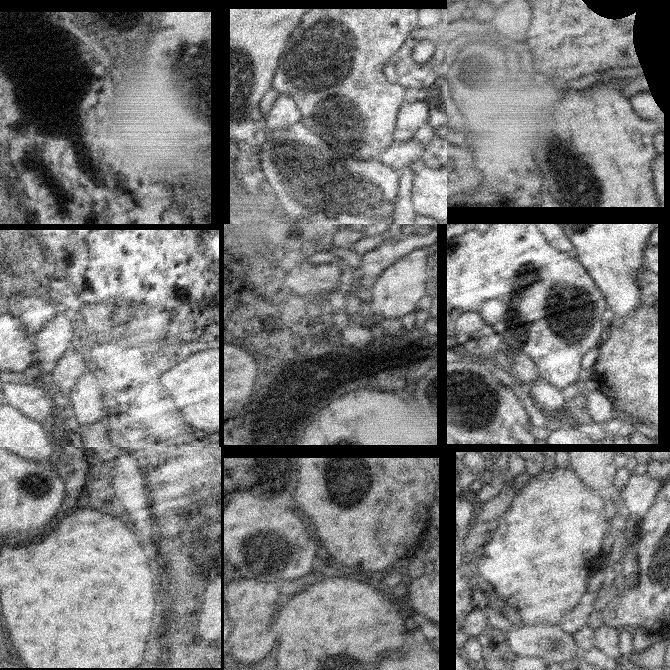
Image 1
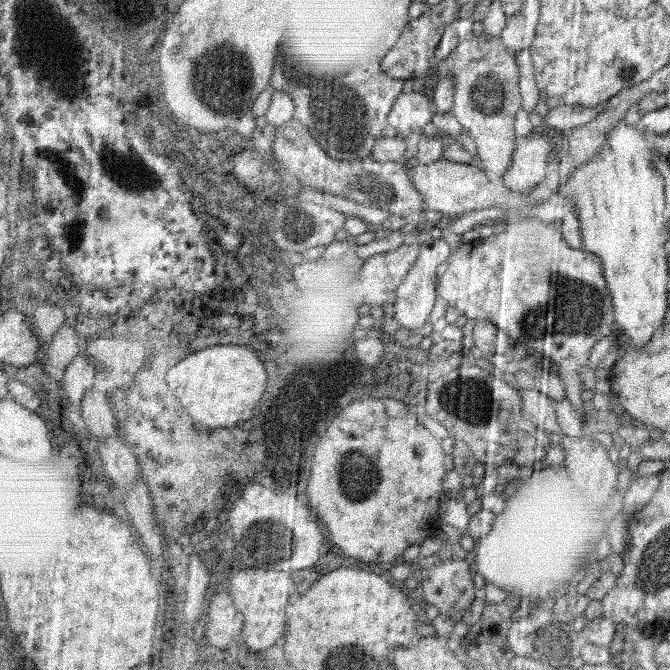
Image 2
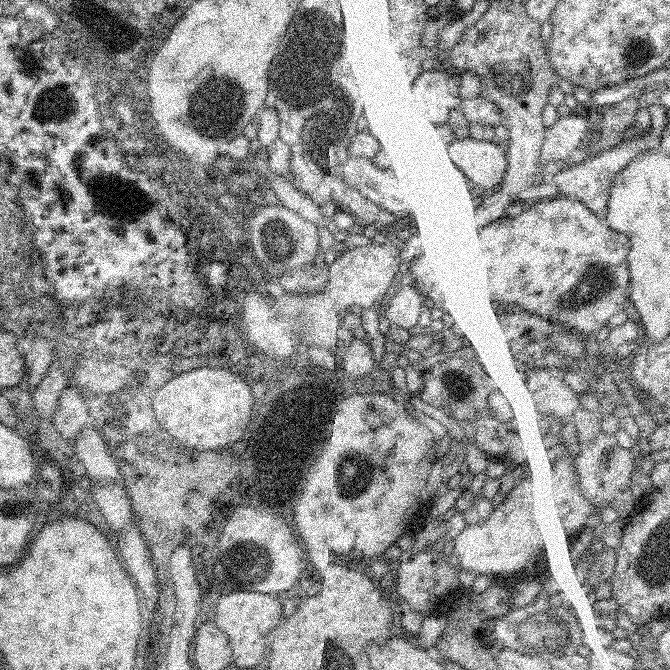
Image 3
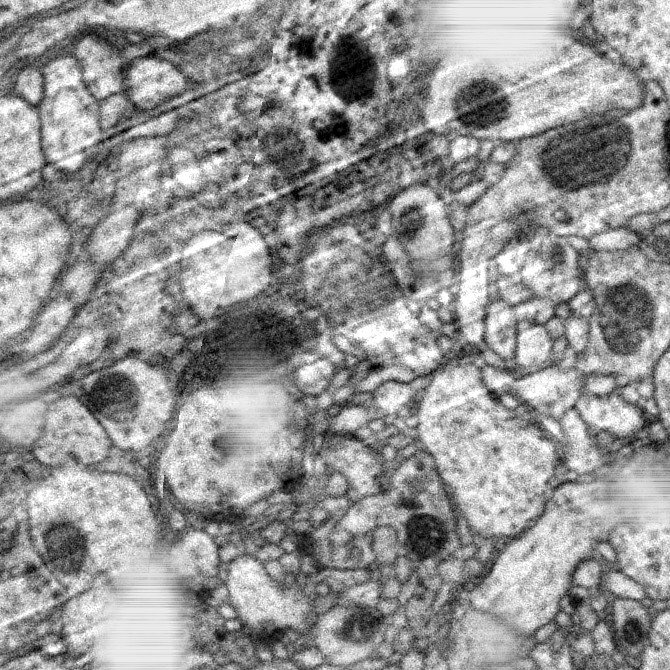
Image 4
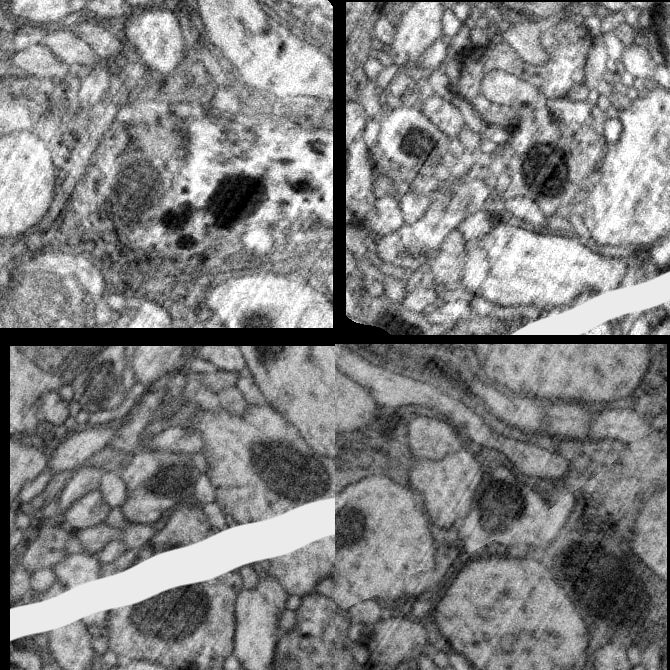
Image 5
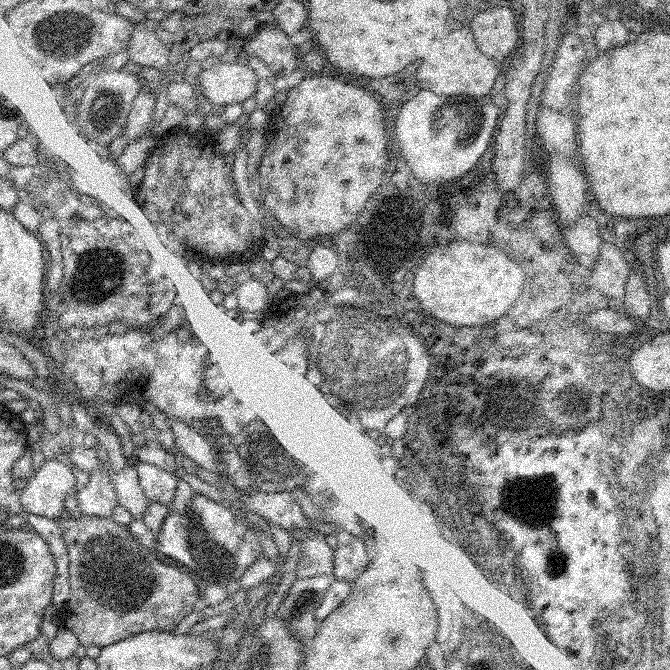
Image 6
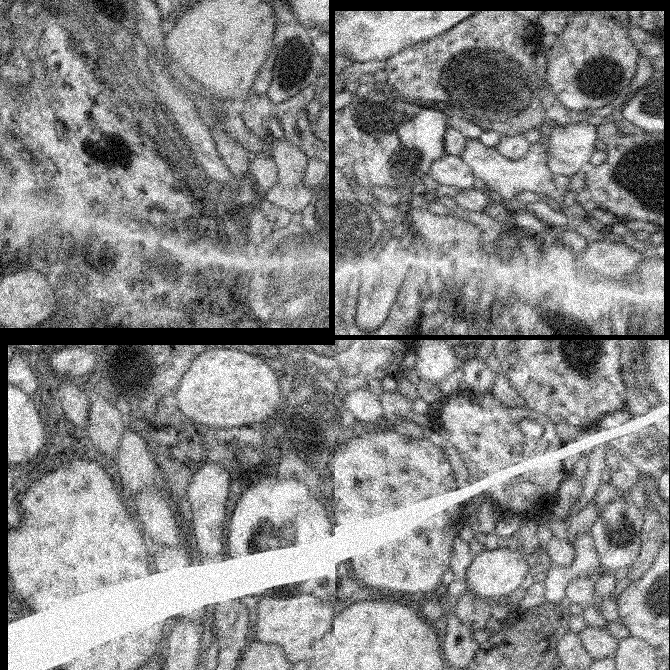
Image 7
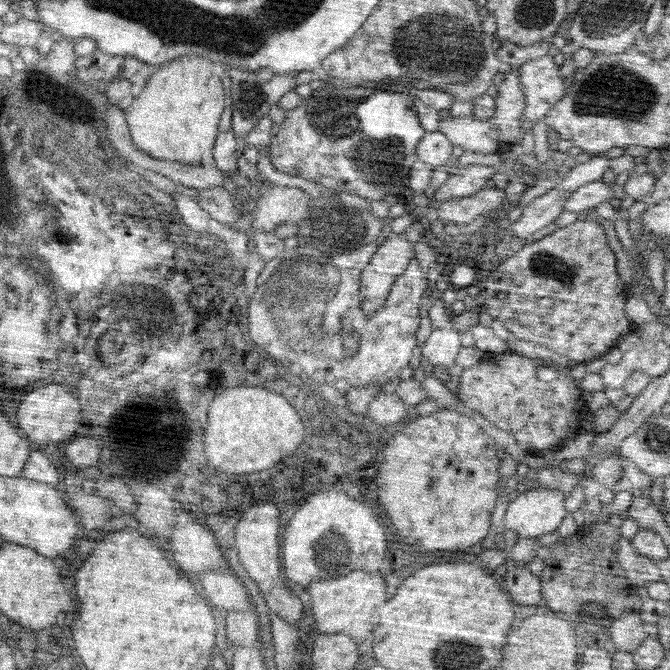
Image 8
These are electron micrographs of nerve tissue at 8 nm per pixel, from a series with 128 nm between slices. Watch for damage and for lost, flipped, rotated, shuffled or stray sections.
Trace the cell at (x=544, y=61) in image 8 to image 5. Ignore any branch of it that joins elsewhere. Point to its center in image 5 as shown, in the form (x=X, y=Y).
(x=69, y=642)

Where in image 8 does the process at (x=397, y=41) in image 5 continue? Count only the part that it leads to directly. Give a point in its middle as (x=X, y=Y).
(x=532, y=513)

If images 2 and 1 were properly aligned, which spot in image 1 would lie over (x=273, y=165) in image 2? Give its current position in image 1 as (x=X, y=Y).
(x=279, y=173)

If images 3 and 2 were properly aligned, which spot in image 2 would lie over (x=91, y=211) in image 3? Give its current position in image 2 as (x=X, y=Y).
(x=105, y=191)

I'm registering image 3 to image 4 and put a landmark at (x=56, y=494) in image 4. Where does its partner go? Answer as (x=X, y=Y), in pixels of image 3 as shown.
(x=287, y=669)

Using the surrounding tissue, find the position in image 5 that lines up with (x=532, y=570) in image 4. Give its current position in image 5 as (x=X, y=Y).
(x=562, y=269)

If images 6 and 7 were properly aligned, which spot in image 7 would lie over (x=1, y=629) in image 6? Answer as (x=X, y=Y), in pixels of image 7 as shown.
(x=587, y=16)

